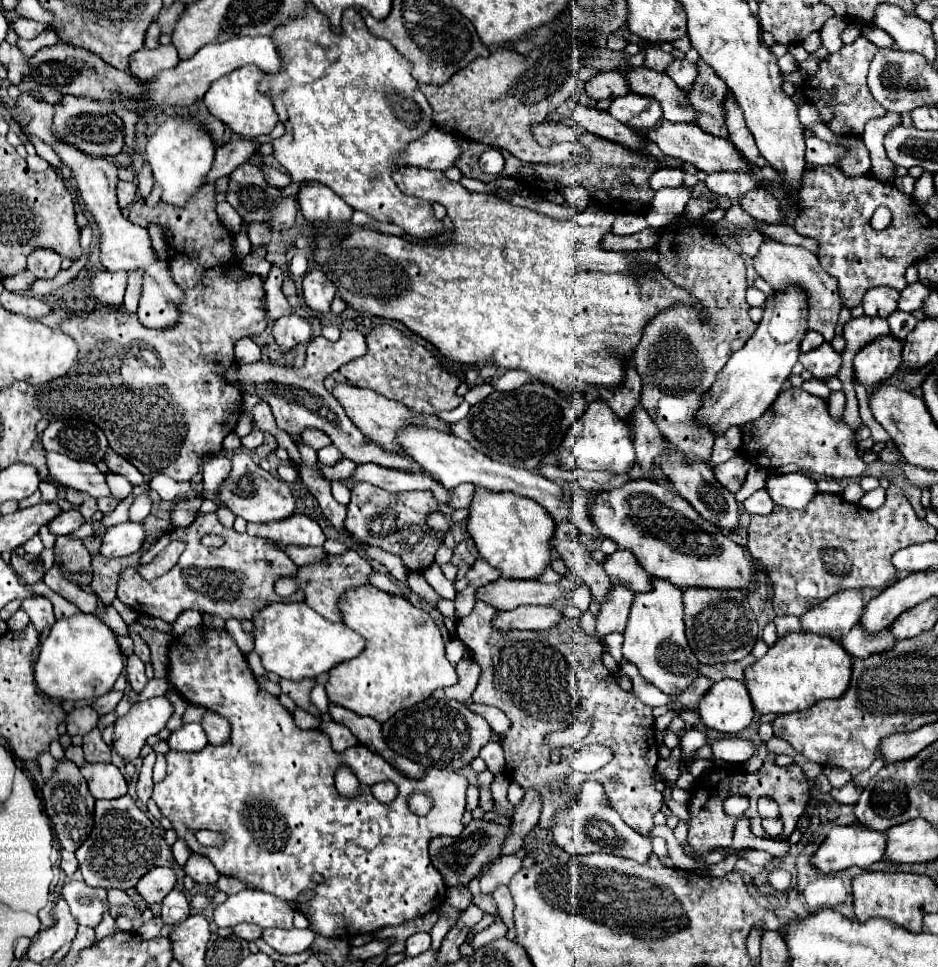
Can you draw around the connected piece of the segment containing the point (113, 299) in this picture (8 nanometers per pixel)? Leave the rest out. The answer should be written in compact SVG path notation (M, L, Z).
M99 271L89 281L91 297L101 305L115 305L119 307L123 303L123 293L127 289L127 271Z

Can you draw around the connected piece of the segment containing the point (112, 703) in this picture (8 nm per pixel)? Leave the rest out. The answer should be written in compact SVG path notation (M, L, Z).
M111 691L111 693L107 693L107 695L103 695L103 697L99 697L97 701L95 701L95 711L99 716L106 715L115 710L117 703L119 703L119 699L123 697L123 693L117 693L117 691Z

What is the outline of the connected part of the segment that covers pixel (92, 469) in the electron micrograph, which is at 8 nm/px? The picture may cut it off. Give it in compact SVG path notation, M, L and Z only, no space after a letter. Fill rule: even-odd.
M49 451L47 453L47 465L49 465L51 477L65 487L85 491L97 499L111 495L109 485L105 481L105 473L99 471L99 467L93 463L75 461L67 455Z

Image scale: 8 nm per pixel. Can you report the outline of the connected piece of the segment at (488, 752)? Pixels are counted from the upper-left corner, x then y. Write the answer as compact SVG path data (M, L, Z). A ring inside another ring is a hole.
M489 741L489 743L481 749L479 757L485 761L487 769L494 775L498 775L505 770L504 751L497 741Z

